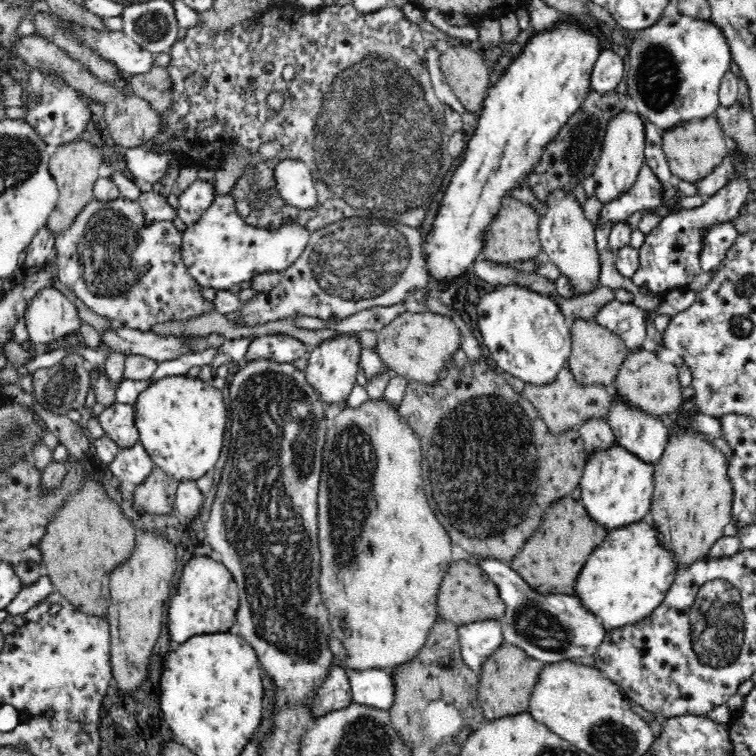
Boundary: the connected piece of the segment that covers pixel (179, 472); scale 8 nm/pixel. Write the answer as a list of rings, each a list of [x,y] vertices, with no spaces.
[[[188,374],[150,381],[132,404],[141,444],[155,467],[177,482],[198,480],[212,471],[222,450],[226,406],[220,389]]]

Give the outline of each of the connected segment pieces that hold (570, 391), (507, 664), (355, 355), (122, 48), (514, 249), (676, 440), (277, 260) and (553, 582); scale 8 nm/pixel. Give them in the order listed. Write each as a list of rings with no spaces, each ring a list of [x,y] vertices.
[[[564,367],[550,382],[543,385],[526,383],[521,392],[540,413],[550,432],[556,434],[576,427],[587,418],[606,418],[609,409],[609,388],[604,385],[583,385],[576,380],[571,370]]]
[[[506,642],[497,646],[477,672],[478,697],[484,711],[484,718],[490,720],[528,709],[530,695],[544,665],[545,662],[528,656],[519,646]]]
[[[338,333],[331,339],[318,342],[309,353],[309,359],[305,366],[306,379],[320,393],[324,403],[342,402],[348,399],[352,387],[356,384],[357,363],[360,359],[362,343],[358,333]]]
[[[71,25],[71,29],[81,40],[85,40],[102,57],[116,63],[122,73],[137,75],[150,72],[154,68],[154,52],[143,50],[142,46],[133,42],[124,32],[100,33],[100,30]]]
[[[511,194],[504,195],[499,209],[491,216],[487,229],[483,230],[483,245],[480,258],[506,264],[515,260],[528,260],[542,256],[542,246],[537,235],[539,211],[523,203]]]
[[[678,424],[667,438],[664,454],[654,466],[655,484],[651,501],[653,525],[661,533],[660,541],[676,553],[678,570],[708,556],[708,549],[724,535],[724,528],[733,520],[734,490],[729,476],[729,459],[710,441],[710,437],[691,424]]]
[[[219,194],[212,204],[193,222],[181,232],[180,259],[194,282],[200,288],[213,288],[214,290],[236,290],[236,284],[248,282],[253,276],[268,271],[284,271],[305,252],[309,246],[311,232],[307,227],[299,224],[286,224],[278,230],[266,230],[248,224],[235,208],[234,200],[230,194]]]
[[[570,495],[564,498],[554,496],[546,505],[546,512],[538,530],[524,544],[522,552],[512,560],[512,568],[537,592],[574,595],[577,592],[574,580],[578,578],[582,566],[608,532],[606,526],[592,519],[580,500],[574,500]]]

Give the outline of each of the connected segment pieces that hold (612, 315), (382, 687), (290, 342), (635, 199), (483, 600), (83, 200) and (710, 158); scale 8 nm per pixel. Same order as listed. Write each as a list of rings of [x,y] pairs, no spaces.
[[[613,299],[597,311],[595,318],[600,326],[616,333],[630,350],[649,343],[646,324],[650,311],[638,308],[634,303]]]
[[[344,661],[339,666],[348,677],[354,702],[388,710],[393,701],[393,678],[385,669],[350,669]]]
[[[265,334],[258,337],[250,346],[246,360],[268,357],[282,362],[294,362],[308,352],[308,346],[298,338],[282,334]]]
[[[645,162],[639,170],[637,179],[628,190],[618,197],[602,205],[597,218],[597,226],[626,221],[636,210],[656,208],[660,206],[659,184],[651,173],[651,168]]]
[[[472,559],[451,560],[446,572],[436,594],[438,616],[456,623],[457,626],[487,618],[499,620],[505,607],[500,601],[499,588],[491,582],[480,565],[474,564]]]
[[[82,138],[64,143],[49,156],[49,169],[57,182],[58,204],[47,218],[48,229],[58,235],[74,222],[78,213],[94,199],[94,184],[99,179],[98,170],[104,160],[104,151]]]
[[[715,114],[661,130],[661,137],[662,148],[672,174],[692,184],[708,176],[726,158],[730,148],[728,136]]]

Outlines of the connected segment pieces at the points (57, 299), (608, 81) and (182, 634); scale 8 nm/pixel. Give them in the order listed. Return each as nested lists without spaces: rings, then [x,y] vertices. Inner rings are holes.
[[[52,285],[42,287],[23,312],[29,339],[48,343],[78,330],[78,311],[72,302]]]
[[[616,47],[603,50],[594,64],[590,78],[590,88],[596,92],[614,91],[624,80],[623,52]]]
[[[194,555],[184,566],[176,594],[166,605],[172,643],[186,641],[195,634],[228,631],[235,623],[239,594],[239,586],[233,574],[220,561],[208,555]]]

